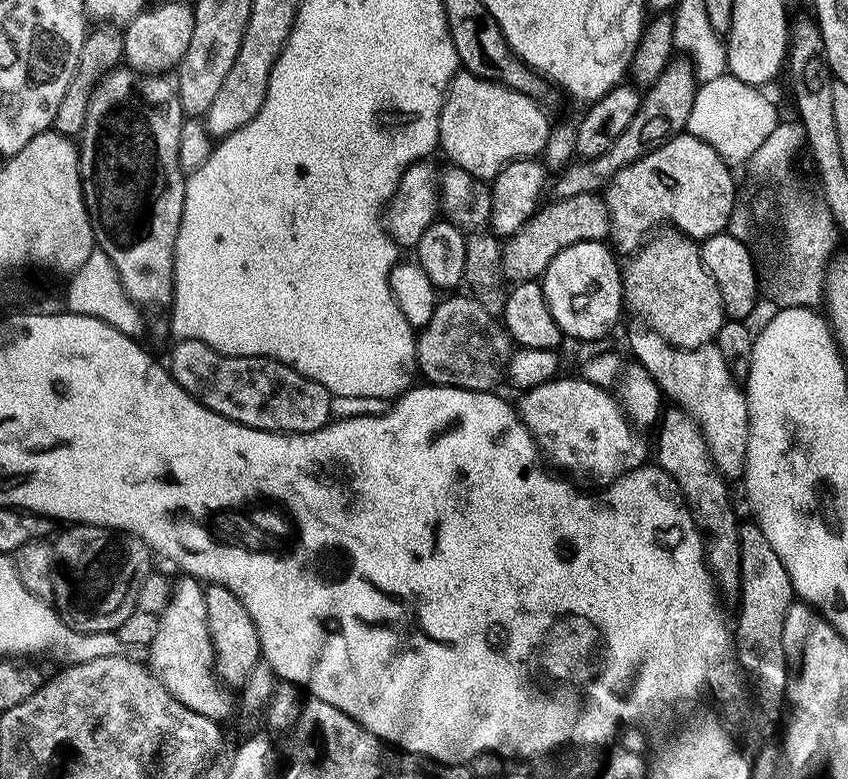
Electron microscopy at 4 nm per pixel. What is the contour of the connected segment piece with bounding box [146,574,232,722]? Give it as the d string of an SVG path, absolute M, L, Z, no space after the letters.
M187 574L179 578L181 580L170 588L168 604L160 616L156 637L150 645L151 651L156 652L146 657L146 663L158 682L162 682L162 686L166 686L166 690L182 702L182 706L190 706L194 714L225 722L232 716L232 696L224 681L216 675L216 655L206 618L205 585Z

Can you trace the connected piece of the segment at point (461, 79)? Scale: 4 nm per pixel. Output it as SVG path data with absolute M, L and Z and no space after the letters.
M457 71L444 95L438 130L439 151L449 156L455 167L490 182L510 162L531 160L543 153L550 123L548 116L525 92L507 88L486 78Z

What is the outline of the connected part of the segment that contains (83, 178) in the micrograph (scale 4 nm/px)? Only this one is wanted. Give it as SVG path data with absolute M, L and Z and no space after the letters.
M117 66L112 69L111 72L107 72L106 75L98 83L92 85L91 92L88 93L88 109L86 110L86 118L84 119L84 128L78 137L78 151L80 153L80 181L82 182L82 194L84 195L84 204L88 208L88 217L92 223L92 229L96 235L96 247L99 251L106 254L106 258L110 258L110 262L114 262L114 270L118 270L118 278L122 282L122 290L126 290L126 294L130 298L130 302L134 302L140 307L141 312L144 313L146 320L146 328L149 333L153 332L156 336L168 336L170 332L170 320L169 312L172 306L172 291L174 290L174 246L176 245L176 239L178 238L178 230L180 229L180 223L182 222L182 210L184 209L184 182L186 179L186 172L180 167L179 162L179 139L182 135L183 128L185 126L186 117L184 111L180 106L180 99L176 96L176 89L168 81L164 81L165 77L160 74L145 74L143 72L137 72L127 66Z

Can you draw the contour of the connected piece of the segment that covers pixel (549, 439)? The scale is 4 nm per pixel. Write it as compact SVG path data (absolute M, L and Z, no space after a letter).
M557 378L546 382L542 386L534 386L523 393L518 403L520 421L530 430L536 443L545 457L552 456L552 460L565 473L573 477L581 476L584 480L593 480L599 486L607 486L621 480L627 472L635 468L645 467L650 456L650 448L640 441L640 436L627 412L621 407L621 402L609 389L599 388L589 380L563 380Z

